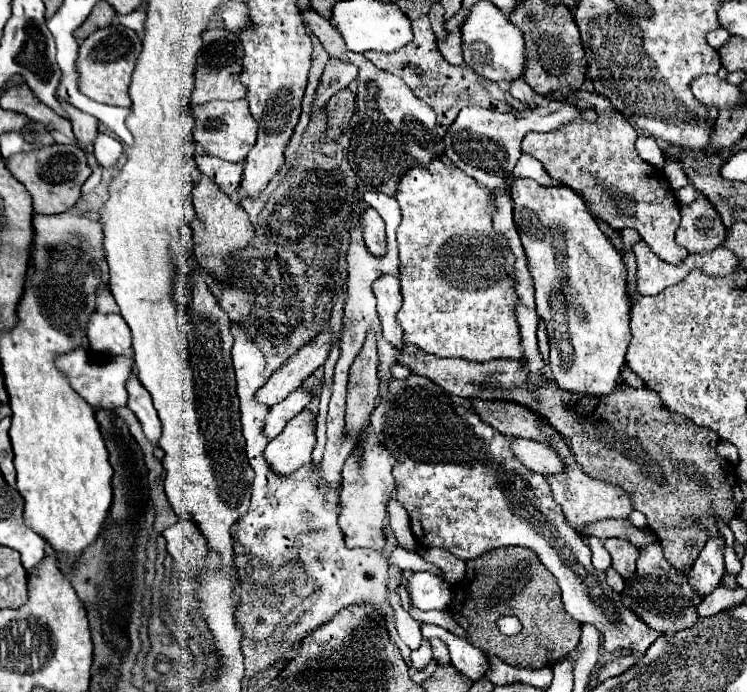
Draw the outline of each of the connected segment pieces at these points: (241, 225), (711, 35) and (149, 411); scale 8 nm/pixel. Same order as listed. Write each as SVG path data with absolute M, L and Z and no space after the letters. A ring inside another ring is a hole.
M200 176L192 188L192 202L196 210L196 218L190 222L192 228L192 240L194 240L194 256L198 264L212 276L222 282L228 282L230 274L226 268L226 258L238 250L244 248L254 238L254 226L248 220L248 214L242 210L240 204L236 204L230 196L226 196L208 176Z
M716 28L716 30L712 30L712 32L708 32L708 36L706 36L706 42L712 46L712 48L720 48L720 46L724 46L726 42L728 42L728 32L724 32L722 28Z
M134 374L126 380L126 392L128 392L128 408L140 420L146 438L152 444L156 444L156 436L160 436L160 420L156 416L156 410L152 408L152 398L148 396L148 392L144 392L144 388L140 388L140 382L136 380Z

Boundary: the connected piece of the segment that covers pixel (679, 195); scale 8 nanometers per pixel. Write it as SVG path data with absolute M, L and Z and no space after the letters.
M688 184L688 186L680 188L680 190L674 190L674 198L676 198L678 208L682 208L682 206L686 206L686 204L692 204L698 196L700 196L700 192L698 192L692 184Z

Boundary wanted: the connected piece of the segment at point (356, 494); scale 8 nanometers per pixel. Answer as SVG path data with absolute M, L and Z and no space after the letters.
M364 440L362 444L362 462L356 456L348 456L342 468L342 486L340 486L340 516L338 526L344 532L344 540L348 548L366 546L373 550L381 550L385 545L382 528L386 524L386 502L396 492L396 482L392 480L392 454L380 448L380 442Z

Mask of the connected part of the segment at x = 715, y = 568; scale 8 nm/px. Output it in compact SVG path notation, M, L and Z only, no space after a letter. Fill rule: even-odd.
M724 538L712 542L708 540L708 548L700 552L696 564L688 572L688 584L700 598L712 594L722 582L722 574L724 574L722 552L724 552Z

